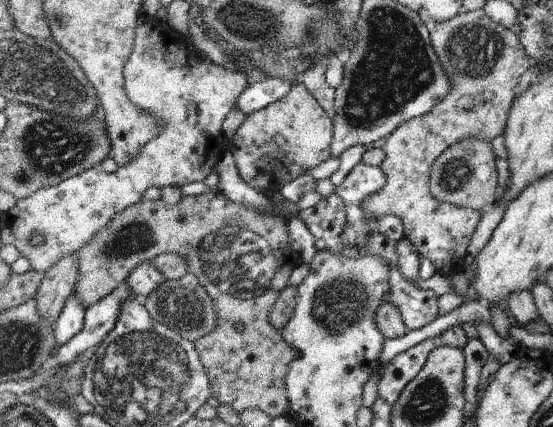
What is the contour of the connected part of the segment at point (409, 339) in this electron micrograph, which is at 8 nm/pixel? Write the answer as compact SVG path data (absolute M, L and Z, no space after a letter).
M466 300L455 310L445 316L439 316L434 322L426 324L423 328L408 331L405 336L398 339L386 339L385 350L382 351L382 364L391 362L396 354L400 354L424 340L436 337L452 326L460 327L460 324L466 324L466 322L473 325L478 322L486 322L486 324L492 325L491 321L492 316L490 316L489 308L485 302Z

